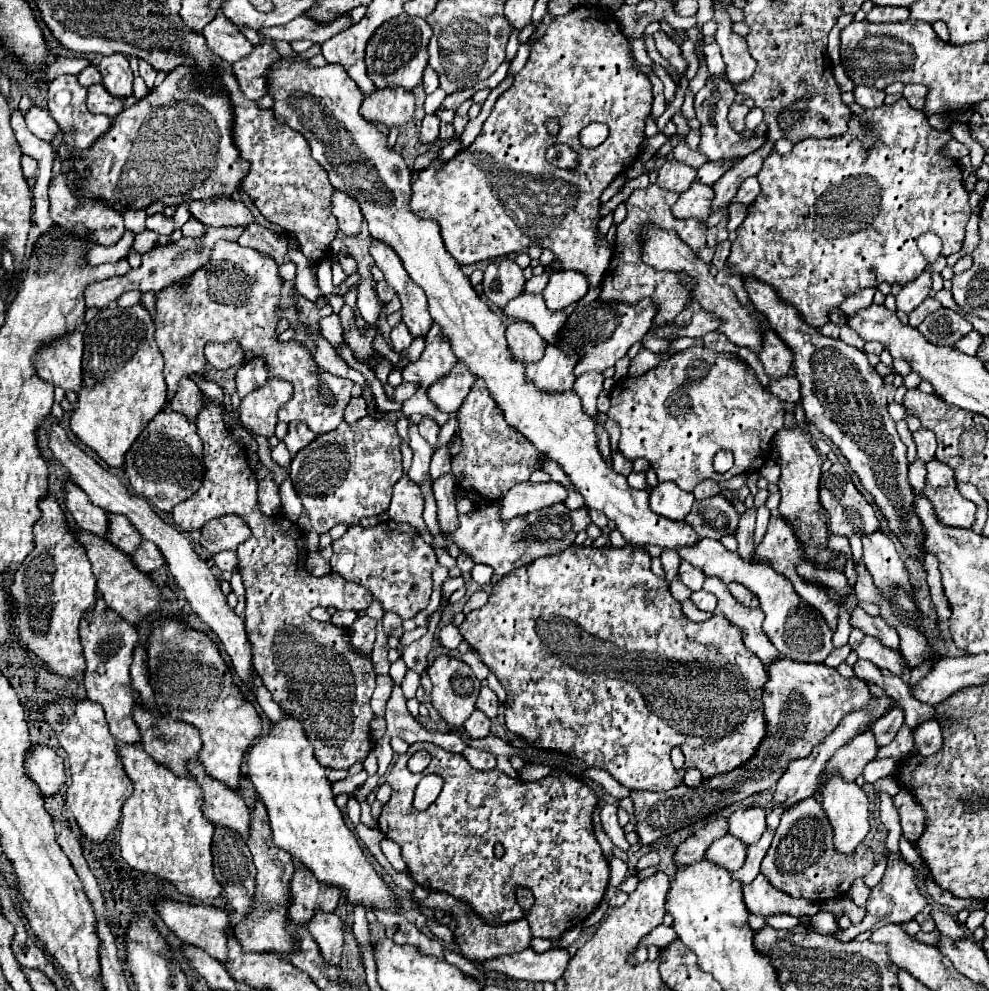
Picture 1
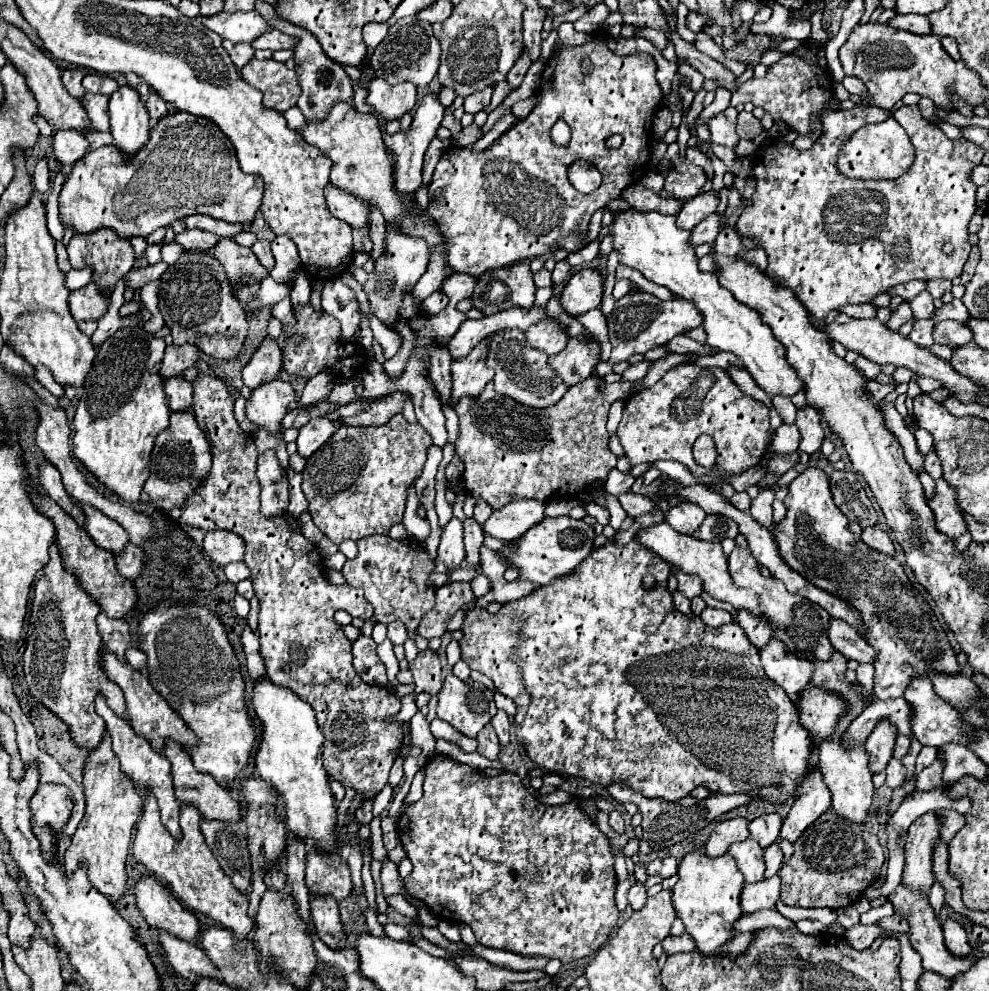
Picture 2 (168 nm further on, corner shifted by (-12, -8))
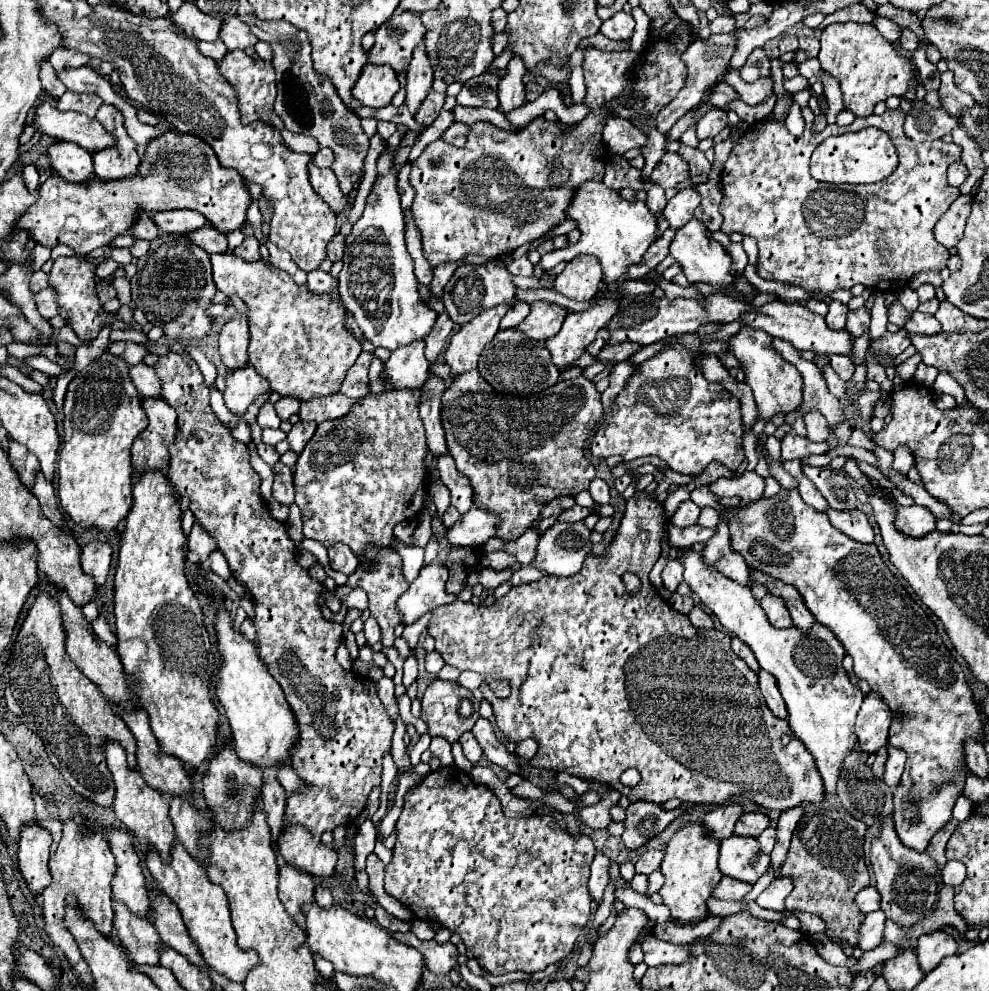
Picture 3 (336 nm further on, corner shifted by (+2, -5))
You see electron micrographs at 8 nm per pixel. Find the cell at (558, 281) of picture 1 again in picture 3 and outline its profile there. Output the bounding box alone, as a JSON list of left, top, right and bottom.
[554,255,600,301]

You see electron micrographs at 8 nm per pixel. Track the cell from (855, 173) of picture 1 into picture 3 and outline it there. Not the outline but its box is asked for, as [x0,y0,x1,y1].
[720,107,960,291]

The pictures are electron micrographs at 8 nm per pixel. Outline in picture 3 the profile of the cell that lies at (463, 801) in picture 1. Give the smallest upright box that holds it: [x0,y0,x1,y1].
[386,767,596,975]

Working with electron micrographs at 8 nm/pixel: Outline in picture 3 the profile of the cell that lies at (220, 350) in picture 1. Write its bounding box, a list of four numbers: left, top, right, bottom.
[130,233,216,339]

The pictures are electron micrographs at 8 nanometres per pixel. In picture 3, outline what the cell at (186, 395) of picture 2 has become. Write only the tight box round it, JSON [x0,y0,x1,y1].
[130,363,160,397]

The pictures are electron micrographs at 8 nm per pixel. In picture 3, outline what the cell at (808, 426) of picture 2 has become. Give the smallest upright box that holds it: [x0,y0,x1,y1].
[782,431,832,459]

